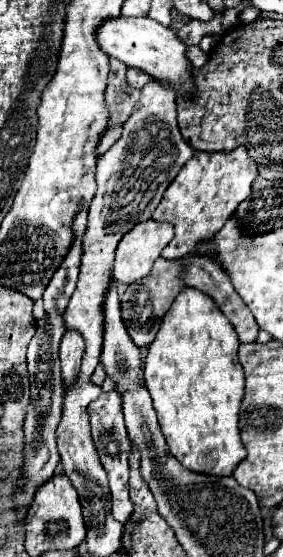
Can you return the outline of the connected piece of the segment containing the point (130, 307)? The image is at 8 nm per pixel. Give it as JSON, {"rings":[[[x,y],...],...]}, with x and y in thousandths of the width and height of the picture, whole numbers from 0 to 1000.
{"rings":[[[562,463],[541,474],[534,496],[512,496],[505,503],[484,503],[484,506],[449,513],[435,539],[428,539],[435,578],[449,582],[449,596],[456,596],[463,610],[491,625],[534,618],[534,607],[548,607],[548,596],[562,589],[562,575],[576,571],[576,564],[590,560],[590,553],[611,546],[618,531],[647,517],[654,517],[654,510],[647,510],[647,499],[640,499],[640,474],[625,474],[611,467],[583,467],[583,463]]]}

